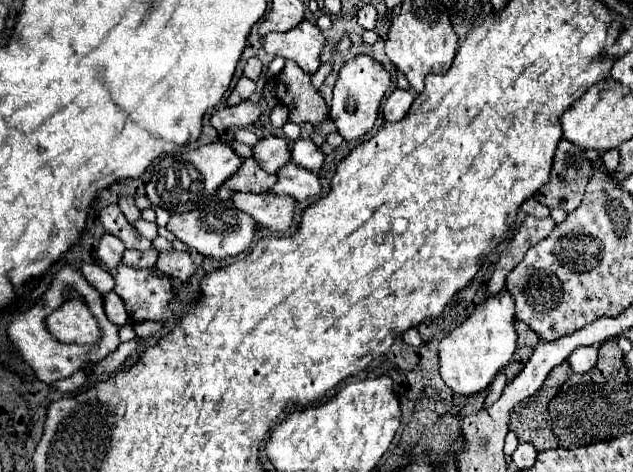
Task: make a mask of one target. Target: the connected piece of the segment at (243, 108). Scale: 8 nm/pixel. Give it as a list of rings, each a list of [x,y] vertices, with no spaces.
[[[243,100],[237,106],[225,106],[217,110],[209,118],[209,122],[217,132],[225,132],[231,128],[243,128],[243,126],[253,124],[261,116],[261,112],[263,112],[263,106],[253,104],[251,100]]]

